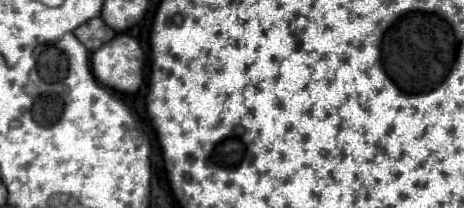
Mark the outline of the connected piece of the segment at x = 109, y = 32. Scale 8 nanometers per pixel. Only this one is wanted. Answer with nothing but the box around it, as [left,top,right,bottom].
[74,17,116,51]

